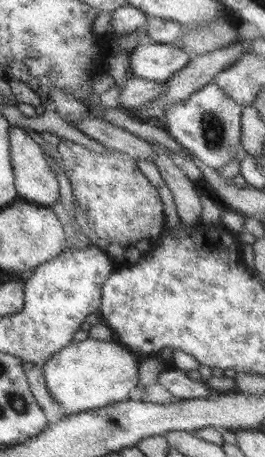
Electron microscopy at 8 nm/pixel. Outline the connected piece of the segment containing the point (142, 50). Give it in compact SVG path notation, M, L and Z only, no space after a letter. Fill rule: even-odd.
M144 41L130 54L130 67L138 78L165 83L190 60L178 44Z

